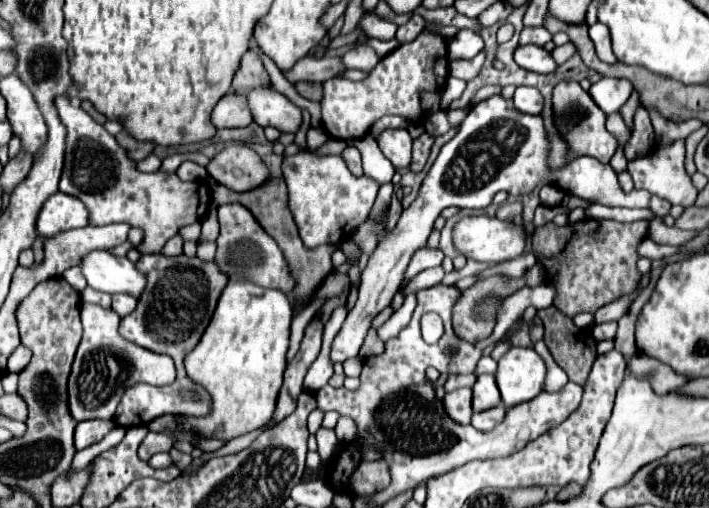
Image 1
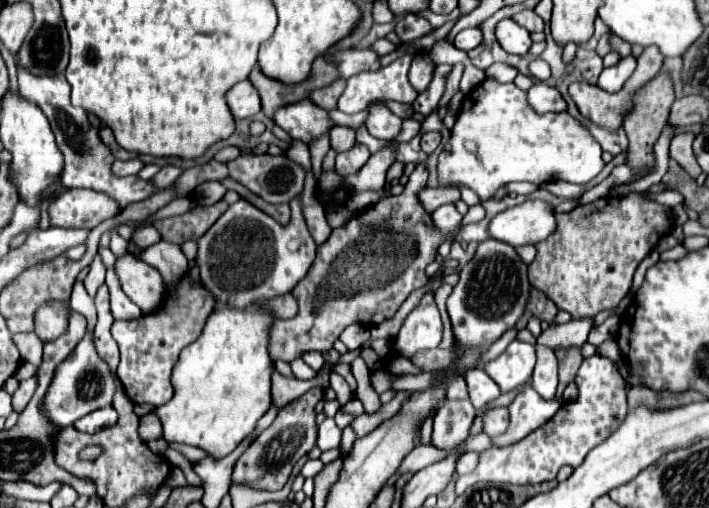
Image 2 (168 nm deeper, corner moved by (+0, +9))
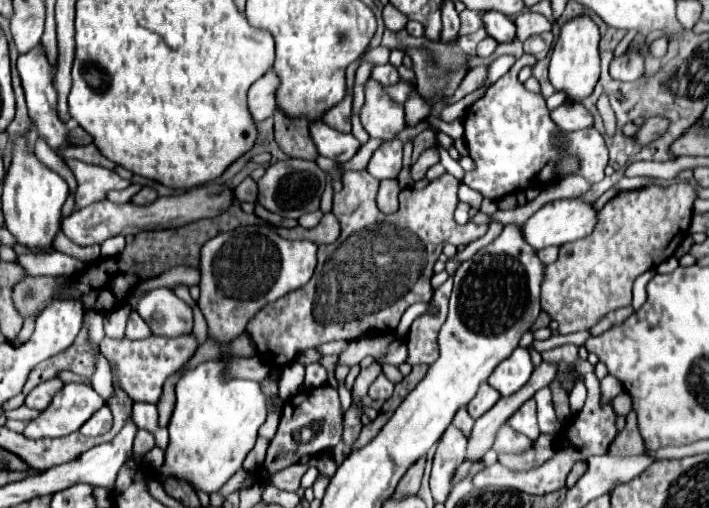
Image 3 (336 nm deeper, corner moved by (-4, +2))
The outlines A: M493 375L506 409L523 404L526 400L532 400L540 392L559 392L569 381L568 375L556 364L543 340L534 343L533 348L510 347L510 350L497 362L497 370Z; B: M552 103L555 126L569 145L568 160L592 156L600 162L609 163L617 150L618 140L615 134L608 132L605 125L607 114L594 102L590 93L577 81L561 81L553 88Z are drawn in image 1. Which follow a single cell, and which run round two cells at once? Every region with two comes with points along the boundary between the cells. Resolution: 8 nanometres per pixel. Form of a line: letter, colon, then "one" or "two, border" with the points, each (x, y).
A: two, border (534, 347), (533, 349), (545, 365), (546, 371), (541, 388), (543, 391)
B: one

